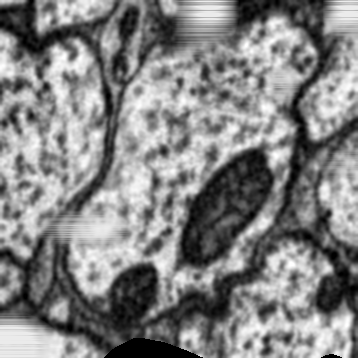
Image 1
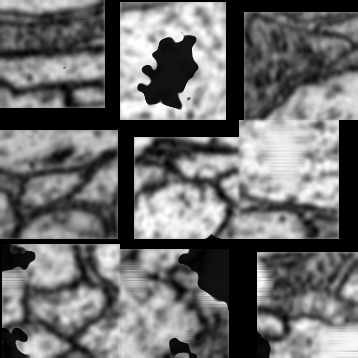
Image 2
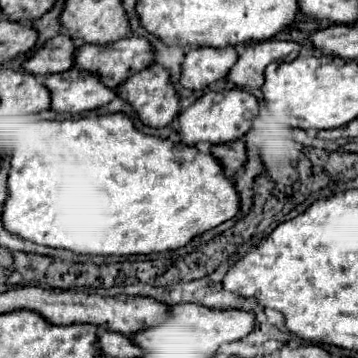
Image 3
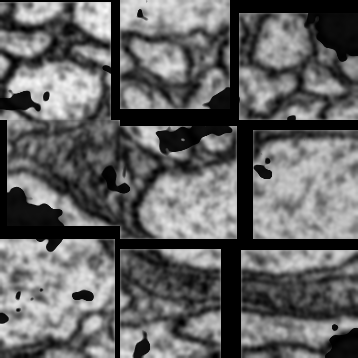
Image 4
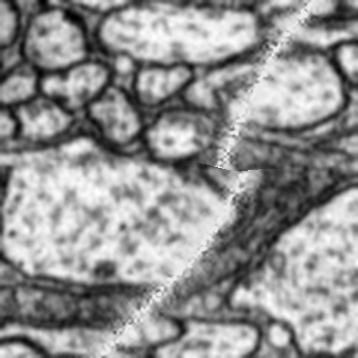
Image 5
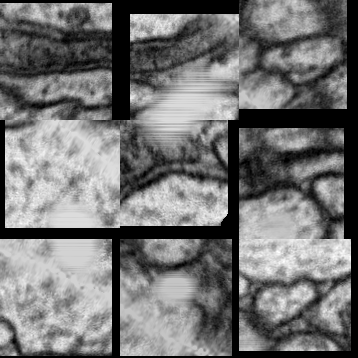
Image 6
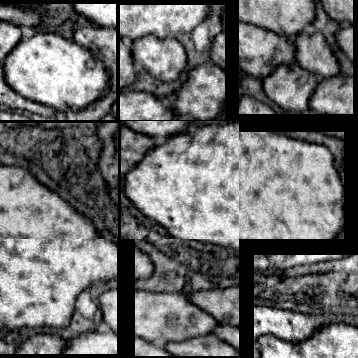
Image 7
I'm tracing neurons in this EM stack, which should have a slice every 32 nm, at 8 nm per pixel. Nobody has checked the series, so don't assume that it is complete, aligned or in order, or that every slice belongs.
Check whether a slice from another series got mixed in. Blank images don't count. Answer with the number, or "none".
1

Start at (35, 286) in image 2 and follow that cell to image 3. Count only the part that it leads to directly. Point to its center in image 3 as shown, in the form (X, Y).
(93, 14)

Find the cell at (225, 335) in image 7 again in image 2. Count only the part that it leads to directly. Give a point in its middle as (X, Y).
(91, 94)

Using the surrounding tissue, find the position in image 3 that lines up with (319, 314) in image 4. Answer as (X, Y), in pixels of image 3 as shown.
(61, 289)

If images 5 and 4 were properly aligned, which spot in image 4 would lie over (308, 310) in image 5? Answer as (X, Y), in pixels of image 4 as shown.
(63, 299)

